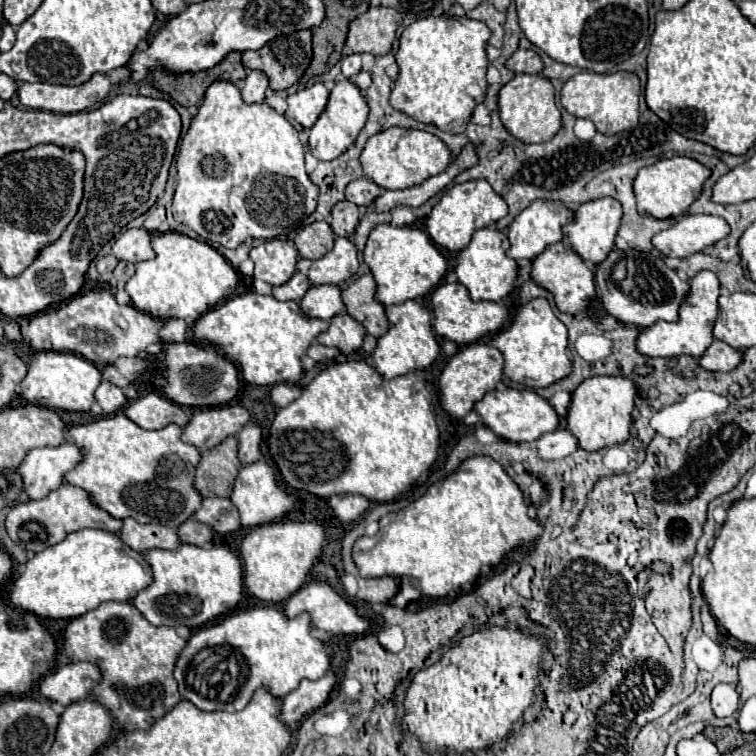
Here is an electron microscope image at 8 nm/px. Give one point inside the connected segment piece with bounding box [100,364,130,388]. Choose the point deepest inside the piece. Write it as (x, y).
(109, 372)

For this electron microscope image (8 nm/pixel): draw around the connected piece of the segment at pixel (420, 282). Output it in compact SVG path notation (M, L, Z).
M378 224L368 236L362 256L376 280L374 300L380 302L382 306L402 304L406 300L426 296L430 290L434 290L440 284L448 268L446 258L432 244L428 234L420 228L410 228L410 226L394 228L390 224Z

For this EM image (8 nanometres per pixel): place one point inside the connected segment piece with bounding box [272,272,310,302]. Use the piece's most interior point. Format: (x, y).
(295, 288)

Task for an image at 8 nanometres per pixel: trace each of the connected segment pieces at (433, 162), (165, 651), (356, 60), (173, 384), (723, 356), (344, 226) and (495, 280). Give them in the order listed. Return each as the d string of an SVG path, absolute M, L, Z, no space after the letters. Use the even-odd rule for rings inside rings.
M400 126L386 128L370 136L360 154L360 164L364 174L386 190L400 190L400 188L422 184L424 180L444 172L450 162L452 162L452 154L438 136L424 130L406 130Z
M104 602L98 608L74 618L66 630L64 630L64 640L62 640L62 654L68 660L86 660L92 662L94 666L100 668L100 682L92 688L90 696L98 700L104 708L110 710L116 726L120 730L146 730L150 728L162 714L172 710L180 698L178 698L178 688L174 686L174 658L178 658L182 646L186 640L182 640L174 628L170 626L152 626L134 610L130 602Z
M350 54L342 58L342 76L344 78L354 78L362 70L362 56L360 54Z
M164 344L166 350L166 364L170 370L168 386L164 388L166 396L180 404L190 408L200 408L196 404L204 406L216 406L230 402L238 392L238 370L236 366L218 354L212 346L196 346L196 344Z
M714 340L710 348L706 348L706 352L698 358L698 364L710 372L726 372L732 370L740 362L740 358L742 358L740 350L734 350L726 342Z
M338 202L332 208L330 214L330 228L334 230L334 236L350 236L354 234L356 226L360 222L360 208L352 202Z
M480 228L472 234L470 244L456 254L454 272L458 276L458 282L468 288L470 298L474 302L478 302L478 300L500 302L502 298L506 298L512 292L512 288L516 284L516 276L518 276L518 266L512 258L506 256L508 246L510 246L508 238L500 230Z

